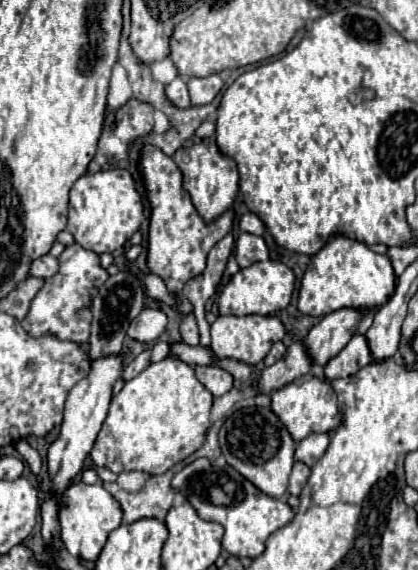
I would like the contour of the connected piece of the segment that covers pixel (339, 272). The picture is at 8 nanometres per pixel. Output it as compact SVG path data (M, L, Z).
M331 237L329 243L311 257L311 265L303 275L299 291L299 311L311 317L321 317L343 307L367 313L369 309L381 309L393 293L395 271L387 255L379 255L365 243L353 239Z

